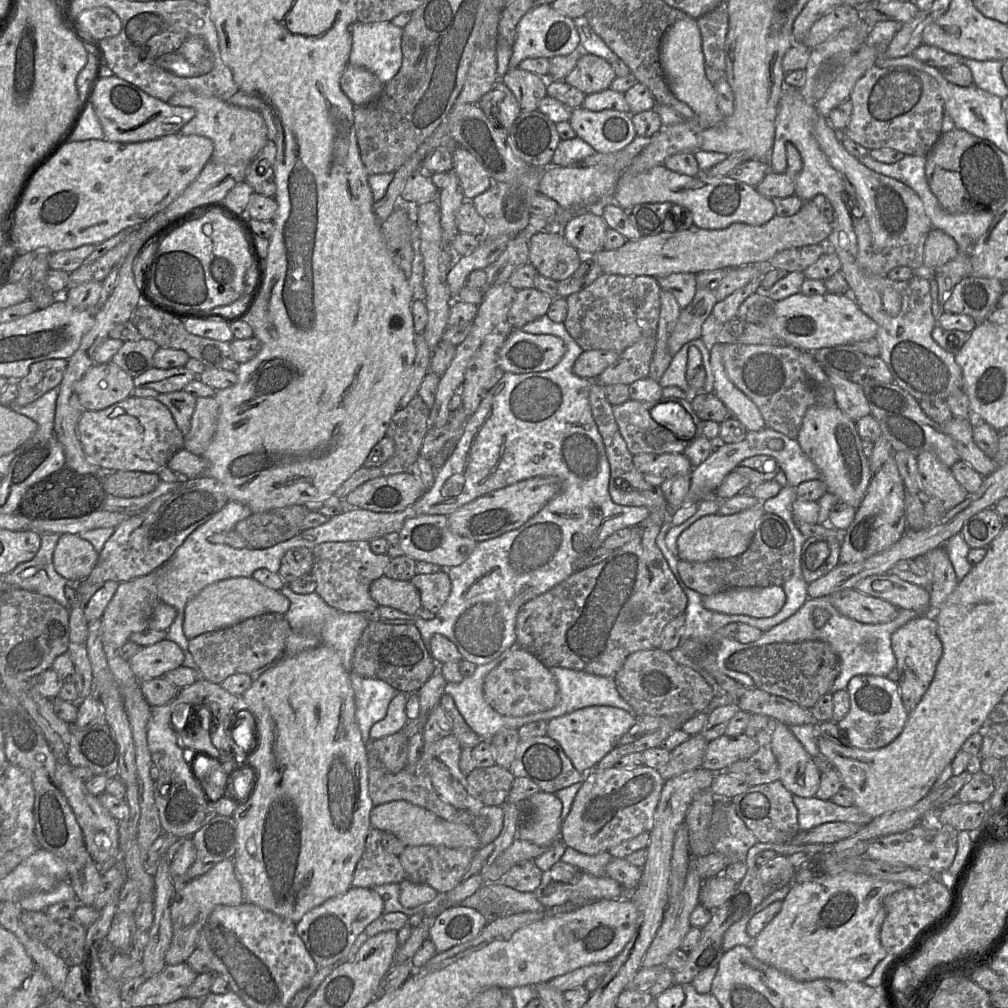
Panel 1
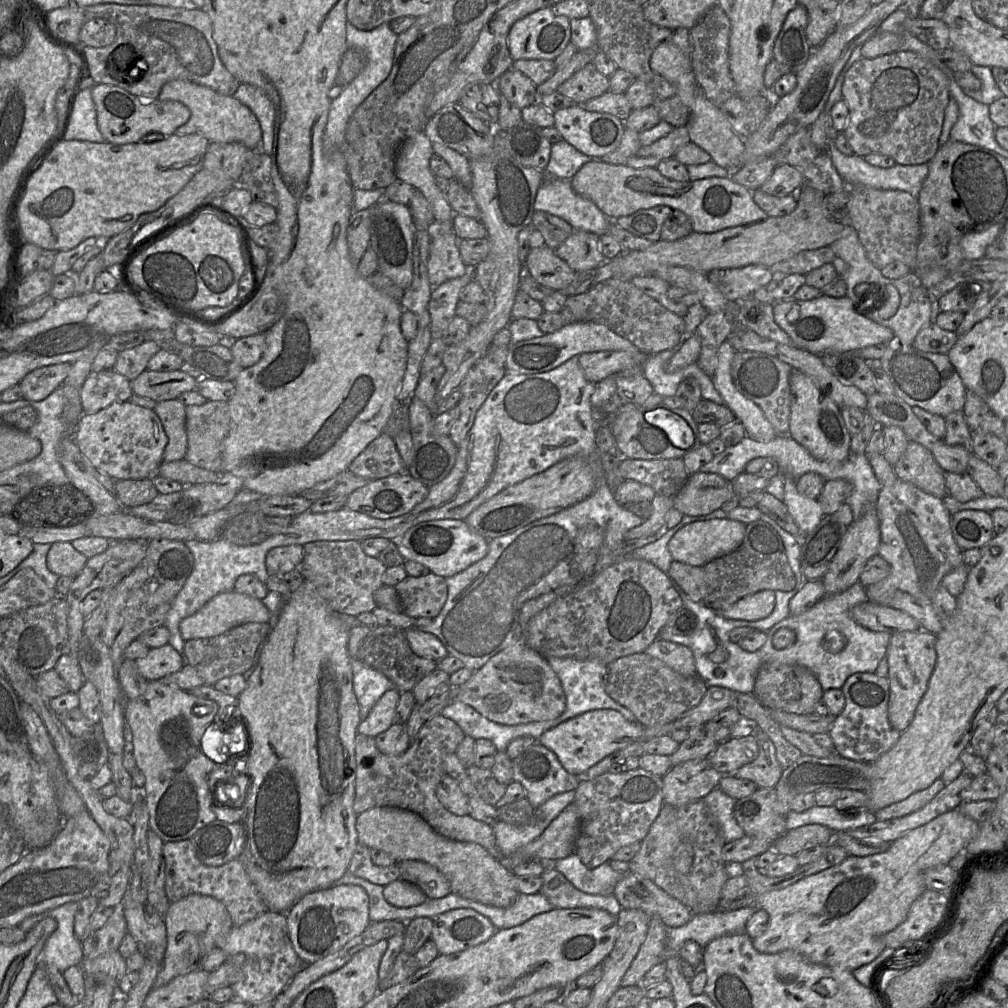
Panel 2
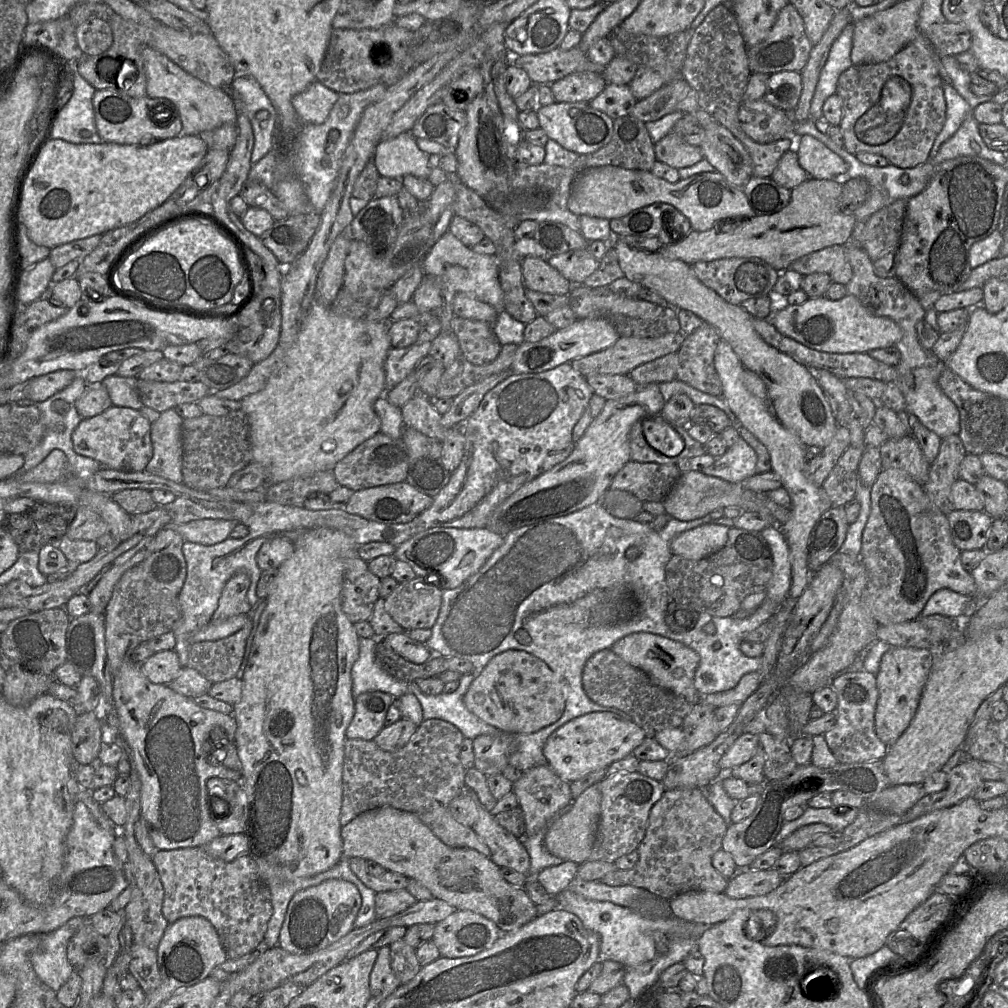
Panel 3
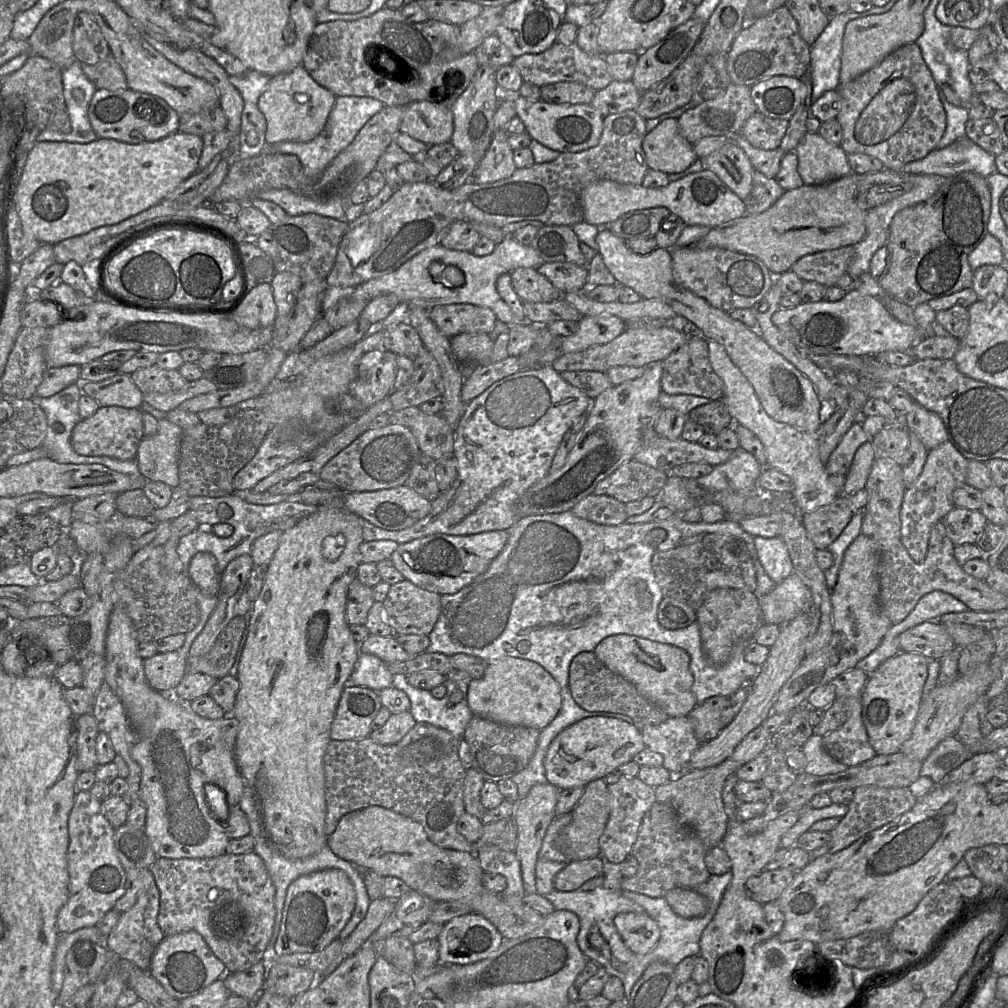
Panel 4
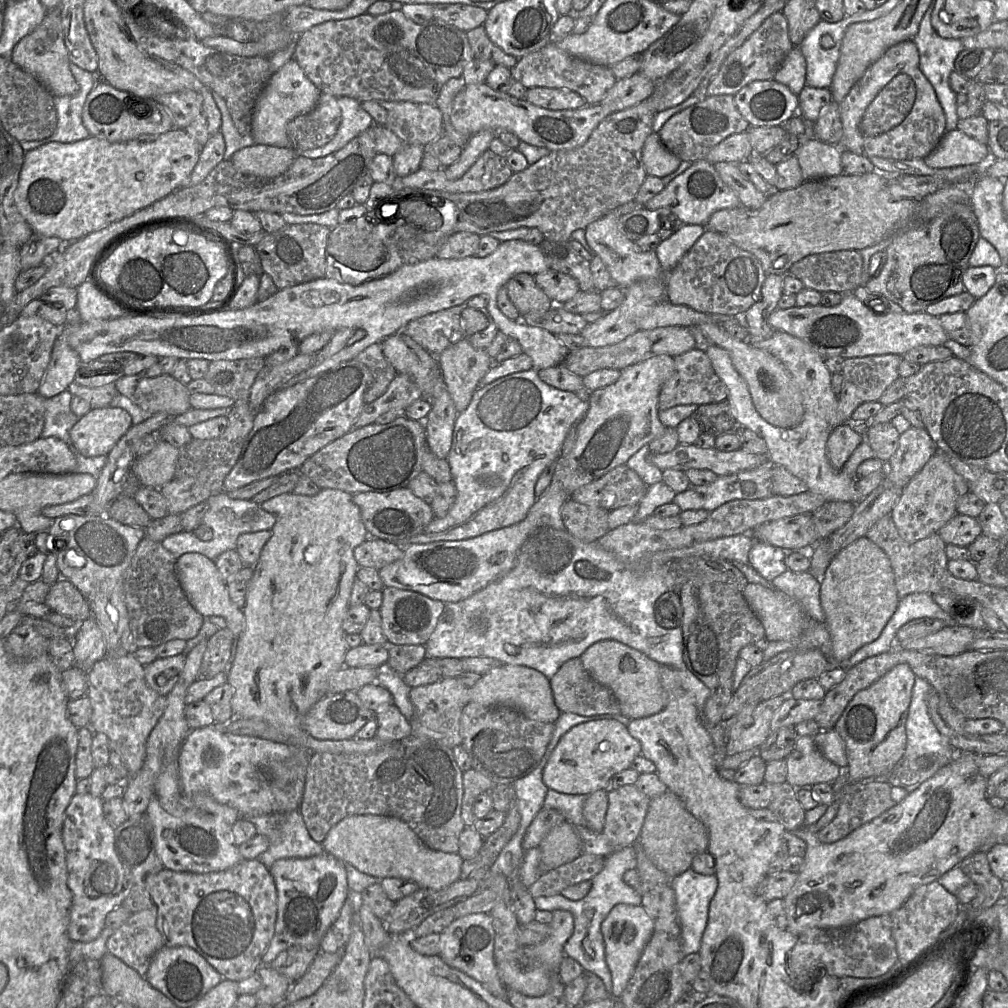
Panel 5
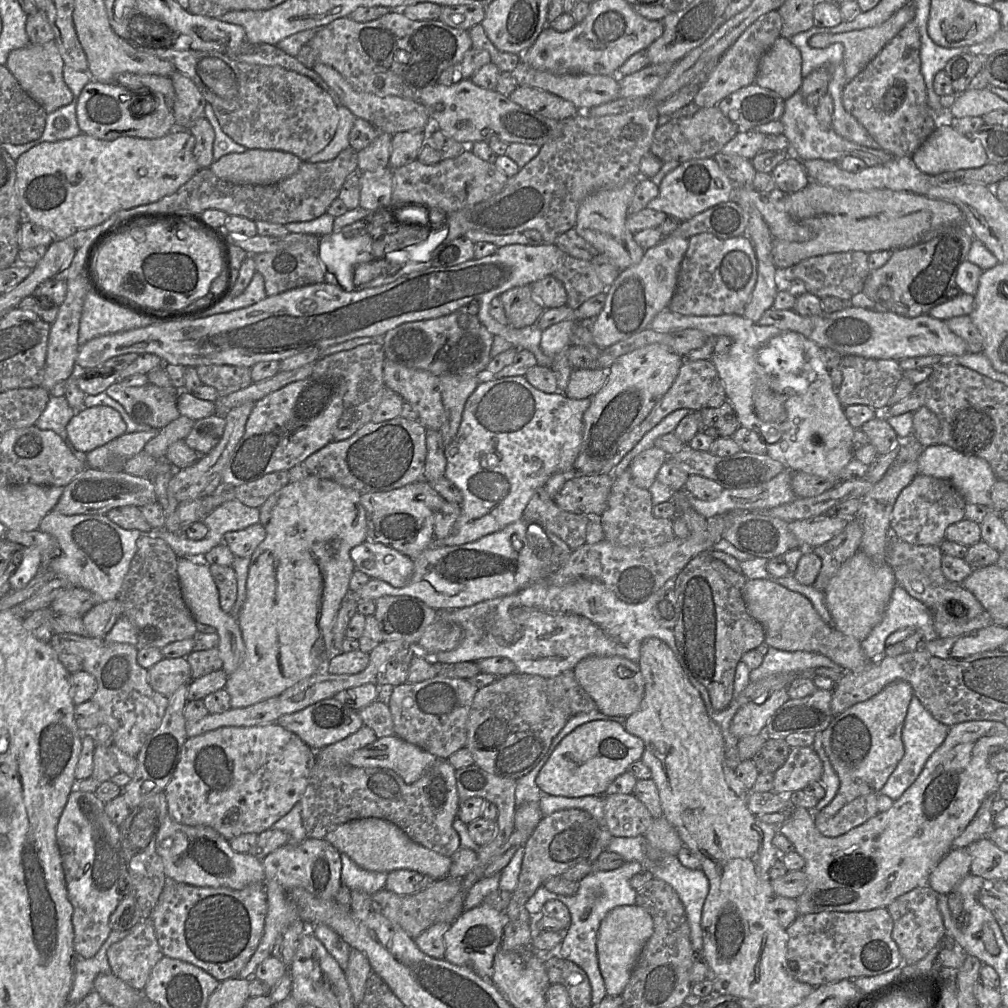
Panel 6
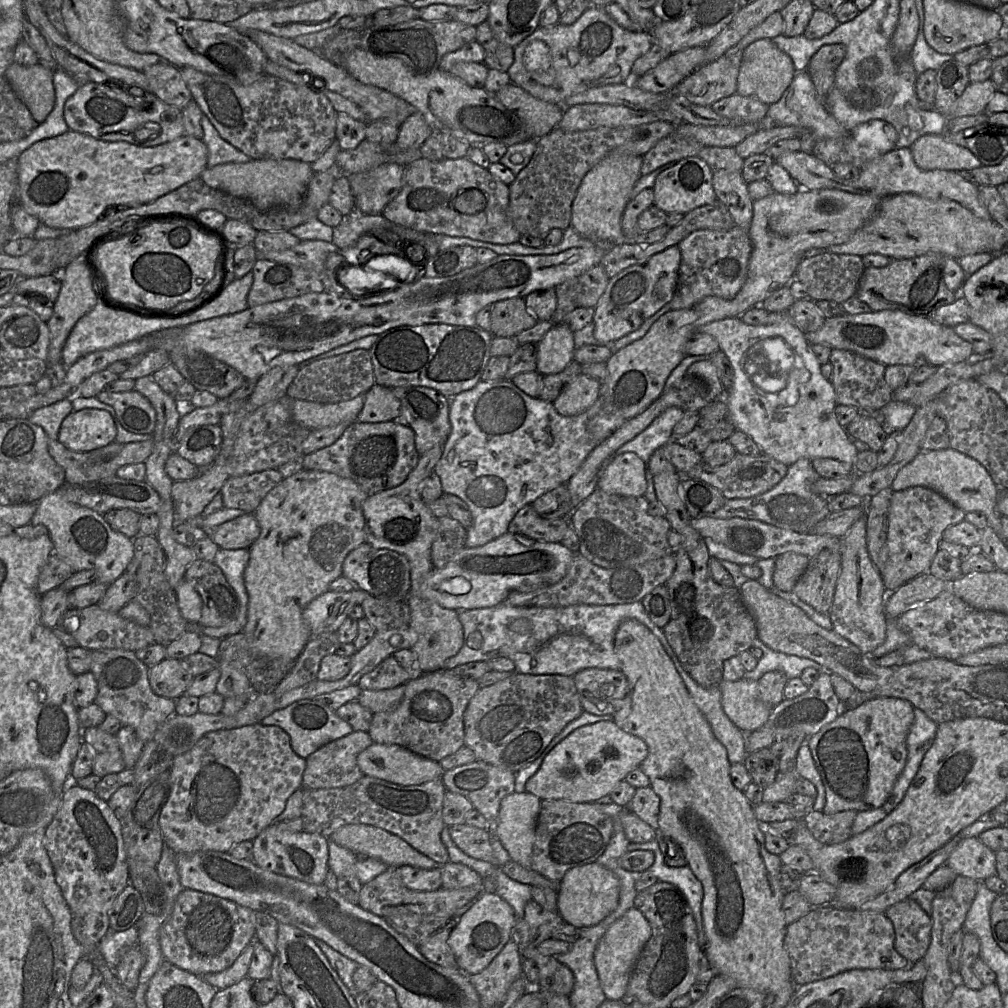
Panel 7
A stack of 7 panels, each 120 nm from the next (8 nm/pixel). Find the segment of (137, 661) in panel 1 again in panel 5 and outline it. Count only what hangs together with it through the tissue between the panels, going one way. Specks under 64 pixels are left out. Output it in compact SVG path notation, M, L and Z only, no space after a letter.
M185 654L157 658L144 666L145 680L157 693L167 696L178 682L185 663Z

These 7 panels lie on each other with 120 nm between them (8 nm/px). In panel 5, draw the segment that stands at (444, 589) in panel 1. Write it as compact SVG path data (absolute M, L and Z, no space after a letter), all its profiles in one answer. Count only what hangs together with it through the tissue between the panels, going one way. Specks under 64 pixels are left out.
M384 587L379 612L387 644L424 645L434 632L444 606L445 603L442 601L431 599L412 590Z

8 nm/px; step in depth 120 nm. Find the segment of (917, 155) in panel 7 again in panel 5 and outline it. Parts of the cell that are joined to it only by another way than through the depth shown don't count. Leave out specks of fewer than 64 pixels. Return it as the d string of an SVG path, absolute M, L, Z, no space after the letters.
M954 129L943 135L937 147L924 161L931 168L948 168L988 163L993 158L987 144Z

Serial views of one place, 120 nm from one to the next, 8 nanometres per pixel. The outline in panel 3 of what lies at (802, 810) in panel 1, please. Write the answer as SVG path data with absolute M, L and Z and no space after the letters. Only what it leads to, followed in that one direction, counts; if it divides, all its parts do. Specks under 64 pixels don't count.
M806 806L804 814L796 820L784 822L778 836L777 844L803 826L814 823L824 823L833 831L842 832L858 815L859 808L813 808Z

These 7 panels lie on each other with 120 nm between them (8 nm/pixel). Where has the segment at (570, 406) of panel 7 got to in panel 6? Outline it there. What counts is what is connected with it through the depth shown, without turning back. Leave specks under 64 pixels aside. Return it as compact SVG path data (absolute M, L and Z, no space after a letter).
M576 368L571 371L563 393L572 399L592 398L607 379L607 370Z

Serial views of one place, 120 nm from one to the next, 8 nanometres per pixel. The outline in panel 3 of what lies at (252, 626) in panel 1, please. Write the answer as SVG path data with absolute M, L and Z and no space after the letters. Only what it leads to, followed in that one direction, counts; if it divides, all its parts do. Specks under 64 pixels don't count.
M250 616L242 629L225 638L191 644L188 666L198 671L212 684L236 676L252 631Z

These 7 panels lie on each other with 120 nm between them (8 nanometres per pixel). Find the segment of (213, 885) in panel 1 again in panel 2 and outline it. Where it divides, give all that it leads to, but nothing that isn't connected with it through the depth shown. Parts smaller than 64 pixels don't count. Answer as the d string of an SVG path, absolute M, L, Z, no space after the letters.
M190 894L170 903L164 915L164 922L167 944L161 968L152 989L166 985L177 976L201 969L205 957L213 949L223 946L223 940L233 927L224 904L211 896L201 894Z

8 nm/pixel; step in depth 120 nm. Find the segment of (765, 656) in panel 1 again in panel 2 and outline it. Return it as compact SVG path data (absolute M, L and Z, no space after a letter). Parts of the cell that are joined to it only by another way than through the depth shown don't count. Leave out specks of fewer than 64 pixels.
M766 662L759 668L753 694L761 704L771 710L806 715L813 713L816 704L822 699L822 689L816 676L806 667L780 662Z

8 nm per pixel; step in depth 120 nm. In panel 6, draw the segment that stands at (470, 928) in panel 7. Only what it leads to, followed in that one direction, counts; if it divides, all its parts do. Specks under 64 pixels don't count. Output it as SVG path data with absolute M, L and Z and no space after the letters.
M481 903L470 910L465 910L444 934L444 958L454 965L468 967L478 976L491 980L494 956L500 948L507 923L506 913L488 904Z

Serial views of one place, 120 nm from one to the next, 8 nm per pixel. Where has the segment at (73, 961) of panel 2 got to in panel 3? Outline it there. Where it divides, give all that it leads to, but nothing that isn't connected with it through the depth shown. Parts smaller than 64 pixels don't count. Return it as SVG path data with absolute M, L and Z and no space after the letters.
M73 917L59 928L42 934L39 945L31 954L35 974L55 993L75 971L67 959L67 946L84 923L85 918Z

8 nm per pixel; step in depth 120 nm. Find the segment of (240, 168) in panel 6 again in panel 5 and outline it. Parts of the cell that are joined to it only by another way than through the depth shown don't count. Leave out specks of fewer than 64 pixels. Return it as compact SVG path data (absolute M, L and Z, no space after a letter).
M254 144L235 152L231 161L244 174L274 178L286 172L296 157L292 148Z

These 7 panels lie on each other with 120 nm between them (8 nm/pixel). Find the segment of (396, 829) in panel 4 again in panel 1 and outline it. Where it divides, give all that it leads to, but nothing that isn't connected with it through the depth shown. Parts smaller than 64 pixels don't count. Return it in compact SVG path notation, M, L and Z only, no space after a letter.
M396 800L373 807L370 812L372 828L395 835L407 846L445 846L449 848L479 849L482 844L473 827L461 823L449 822L433 812L416 806L405 800Z

